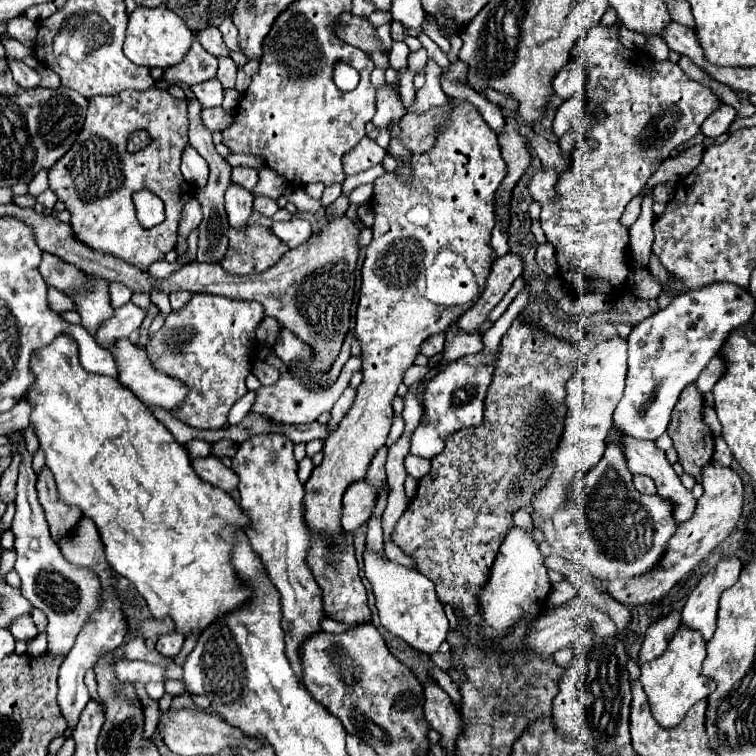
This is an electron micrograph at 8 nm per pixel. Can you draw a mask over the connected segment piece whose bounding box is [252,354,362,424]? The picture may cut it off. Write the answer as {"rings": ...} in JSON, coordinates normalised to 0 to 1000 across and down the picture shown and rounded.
{"rings":[[[476,468],[476,471],[466,471],[466,474],[455,481],[455,489],[452,489],[450,500],[444,503],[444,508],[442,508],[439,513],[434,513],[429,521],[423,521],[423,519],[415,521],[415,516],[407,516],[405,511],[399,511],[397,505],[392,505],[392,503],[384,497],[384,492],[376,492],[365,508],[360,508],[360,511],[344,511],[344,513],[339,516],[339,532],[336,532],[333,542],[341,545],[341,548],[352,548],[352,550],[357,550],[360,556],[373,558],[373,561],[405,561],[405,558],[415,558],[426,545],[439,542],[442,532],[447,529],[447,524],[450,524],[450,521],[455,519],[455,513],[460,511],[466,492],[471,492],[471,489],[476,487],[476,481],[479,481],[479,468]]]}

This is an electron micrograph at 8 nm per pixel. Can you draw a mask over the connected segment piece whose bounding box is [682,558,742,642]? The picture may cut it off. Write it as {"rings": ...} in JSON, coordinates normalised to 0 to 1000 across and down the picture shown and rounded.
{"rings":[[[974,738],[955,741],[944,757],[934,759],[926,772],[918,778],[918,783],[910,788],[905,804],[902,804],[902,825],[907,831],[915,831],[931,841],[937,849],[947,836],[947,810],[950,810],[950,794],[958,780],[974,772],[979,762],[981,746]]]}

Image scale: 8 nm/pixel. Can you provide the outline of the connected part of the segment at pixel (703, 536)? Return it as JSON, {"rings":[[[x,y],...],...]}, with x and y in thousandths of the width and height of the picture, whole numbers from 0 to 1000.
{"rings":[[[939,611],[929,622],[929,643],[931,643],[931,656],[923,661],[918,683],[913,688],[907,688],[905,693],[899,693],[899,698],[894,701],[894,706],[884,717],[884,728],[878,733],[878,741],[873,743],[873,749],[852,762],[844,762],[844,765],[807,770],[807,775],[802,778],[804,788],[810,788],[815,796],[820,796],[831,804],[852,802],[857,796],[876,791],[878,786],[886,783],[886,778],[892,778],[902,767],[905,759],[918,754],[931,738],[937,738],[937,733],[955,714],[960,714],[971,704],[971,698],[979,688],[981,664],[984,664],[984,653],[981,653],[984,643],[981,643],[976,624],[971,624],[968,619],[958,619],[947,611]]]}

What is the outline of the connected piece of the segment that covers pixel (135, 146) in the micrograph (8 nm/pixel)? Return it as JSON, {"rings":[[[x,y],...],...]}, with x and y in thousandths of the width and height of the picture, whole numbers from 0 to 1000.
{"rings":[[[190,172],[177,175],[177,177],[172,180],[172,185],[169,185],[169,201],[183,201],[183,198],[188,198],[190,193],[196,193],[196,177],[193,177]]]}

